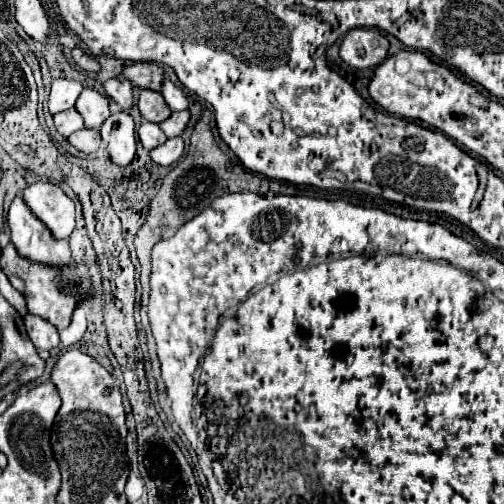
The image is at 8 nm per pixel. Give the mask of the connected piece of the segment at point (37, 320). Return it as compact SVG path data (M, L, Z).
M27 313L23 317L23 321L31 323L29 337L31 337L31 341L37 349L55 349L55 347L59 347L61 341L57 337L57 329L53 329L53 325L49 325L45 319Z

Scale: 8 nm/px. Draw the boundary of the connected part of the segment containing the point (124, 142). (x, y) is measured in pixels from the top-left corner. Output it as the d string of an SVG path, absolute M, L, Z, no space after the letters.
M127 111L111 115L101 125L101 137L107 141L107 151L117 165L125 167L133 161L135 157L135 121Z

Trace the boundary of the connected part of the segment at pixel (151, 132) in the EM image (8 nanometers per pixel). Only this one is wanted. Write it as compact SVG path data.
M143 121L139 127L139 141L147 151L151 151L157 145L163 145L167 141L167 135L161 131L161 127L157 123Z

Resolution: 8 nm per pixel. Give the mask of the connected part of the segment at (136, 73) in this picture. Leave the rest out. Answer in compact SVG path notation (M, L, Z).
M131 63L123 69L123 77L141 89L159 91L163 85L163 69L157 63Z

